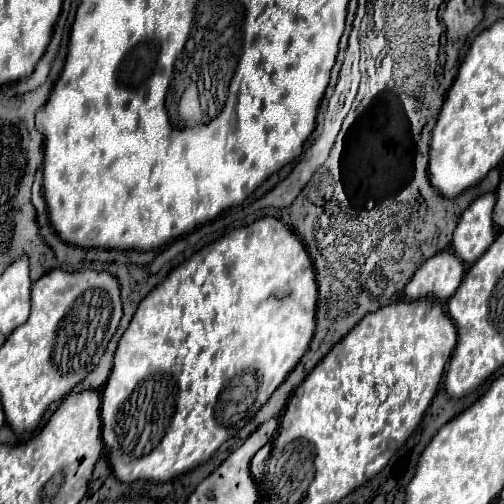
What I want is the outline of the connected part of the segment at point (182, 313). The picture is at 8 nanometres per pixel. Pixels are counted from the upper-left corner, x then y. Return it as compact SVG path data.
M263 217L259 223L249 227L241 227L231 231L229 235L221 237L219 241L205 245L199 249L189 263L181 263L173 269L163 283L159 283L137 307L127 331L123 333L117 351L115 351L115 365L103 387L103 405L101 405L101 423L103 423L103 443L107 449L107 457L111 461L113 473L121 483L131 483L137 479L145 481L169 481L185 471L195 469L203 461L207 461L233 433L237 433L259 409L261 405L273 395L273 391L285 381L285 377L295 369L299 359L305 355L313 333L315 333L315 313L317 313L317 281L313 263L305 245L299 237L285 227L279 219Z

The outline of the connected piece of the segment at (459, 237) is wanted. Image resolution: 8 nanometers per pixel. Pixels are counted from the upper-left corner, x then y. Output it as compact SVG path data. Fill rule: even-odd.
M485 193L477 197L461 215L457 229L453 233L453 251L457 257L473 265L495 241L495 229L493 229L493 203L495 193Z

